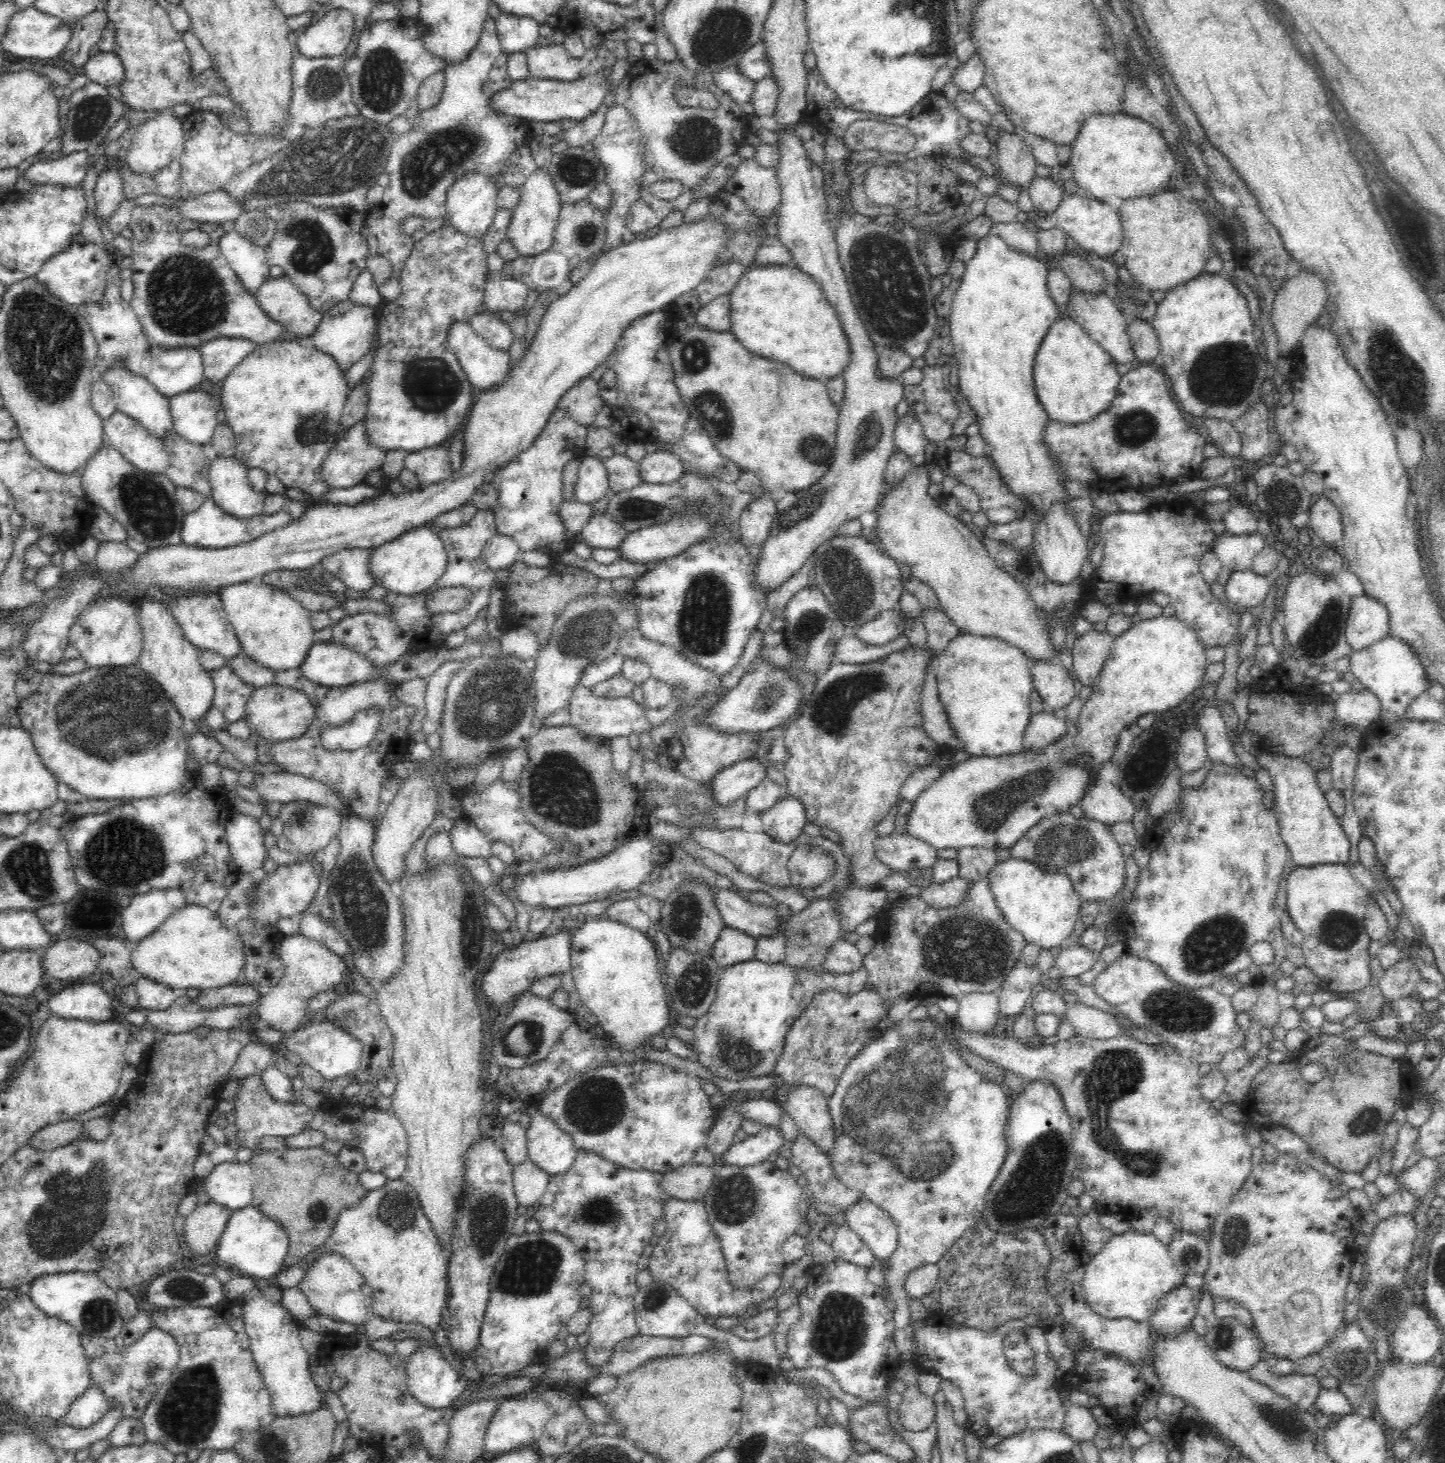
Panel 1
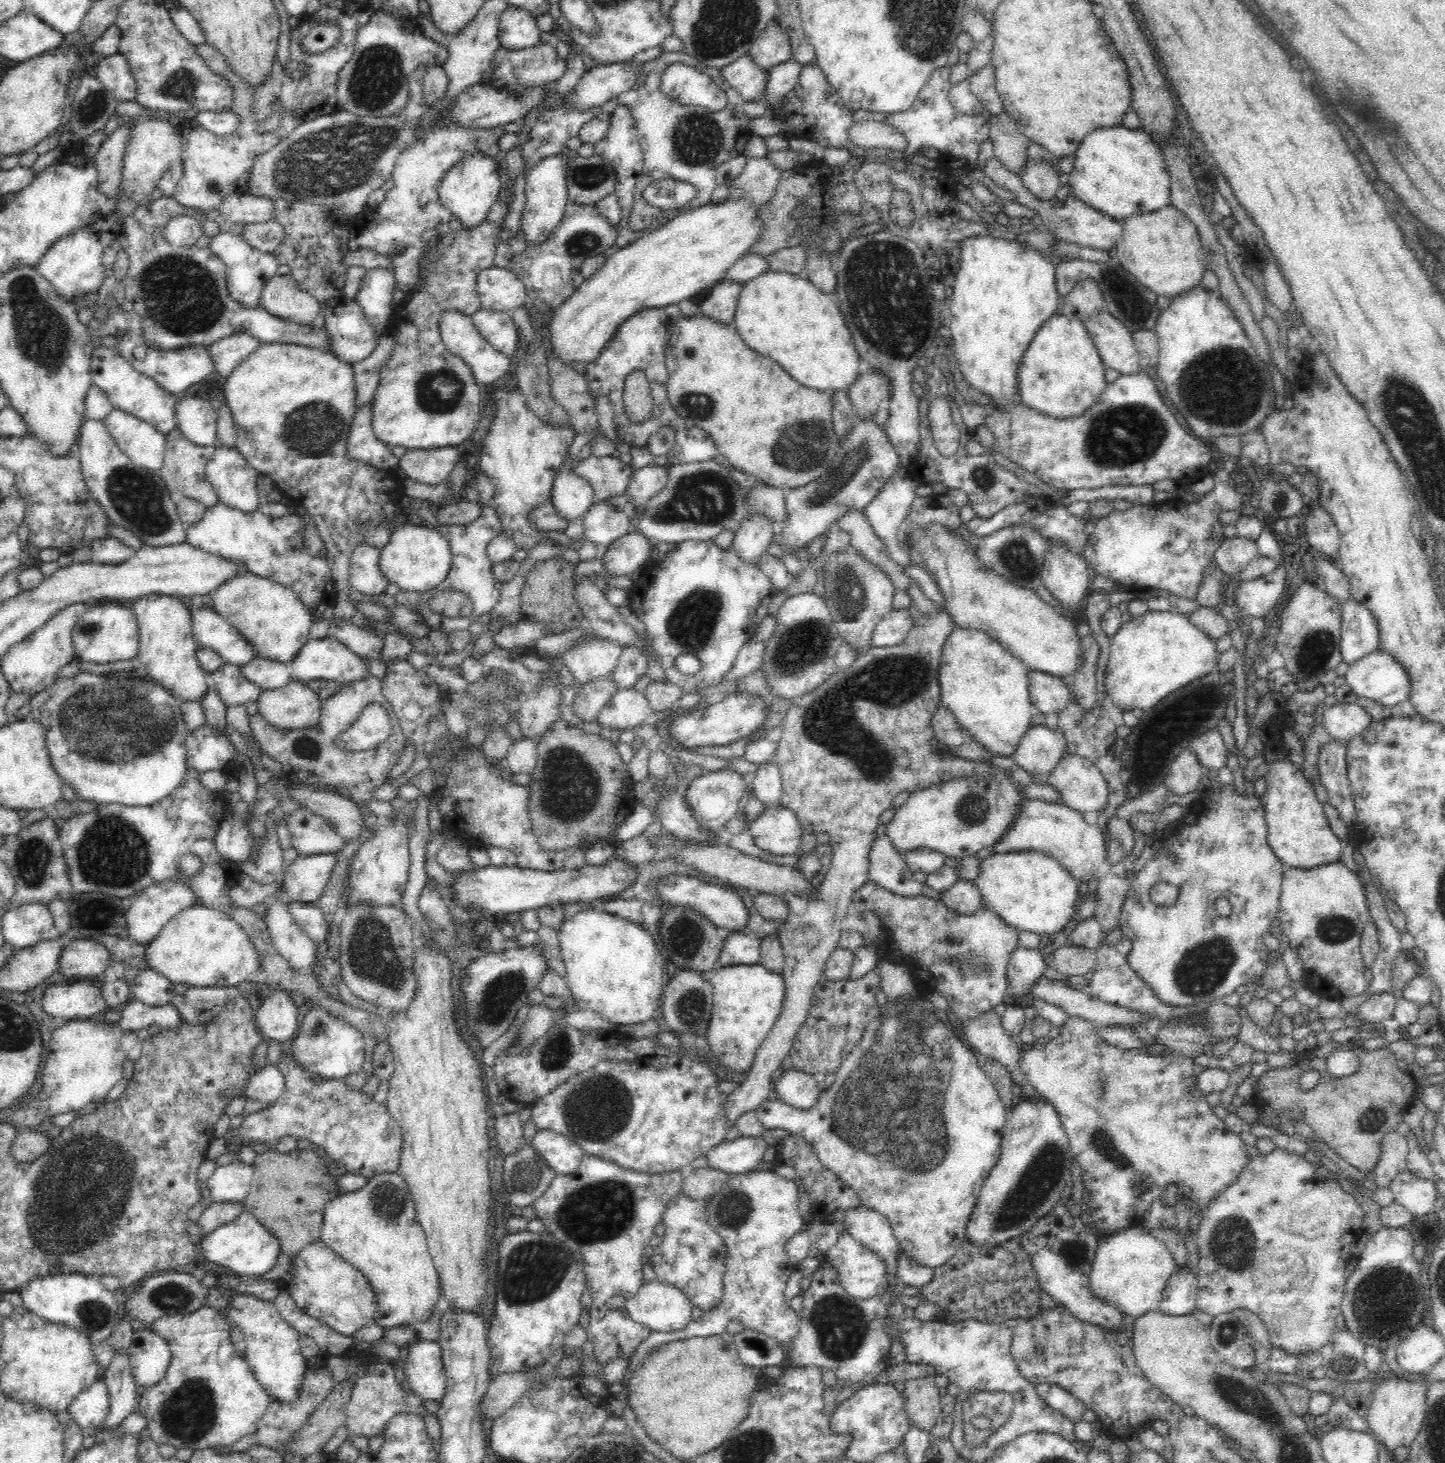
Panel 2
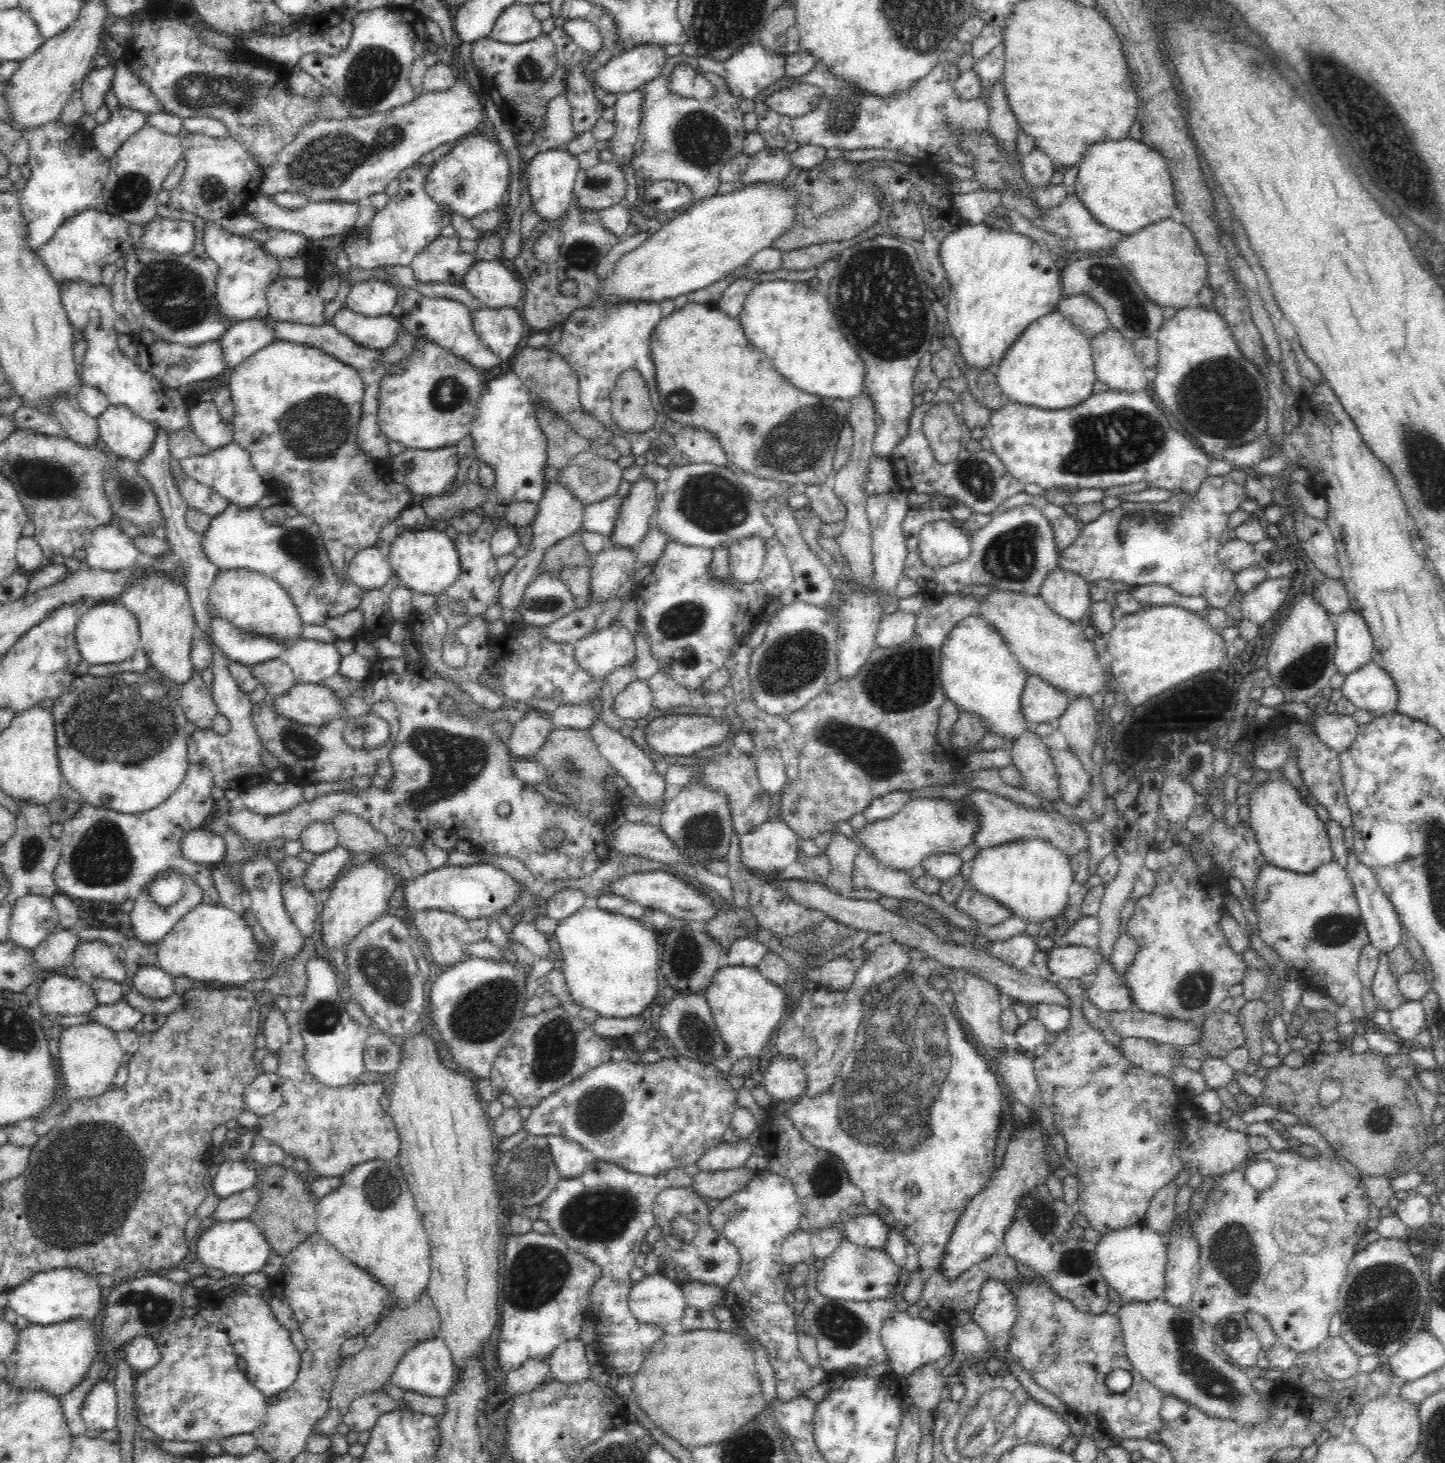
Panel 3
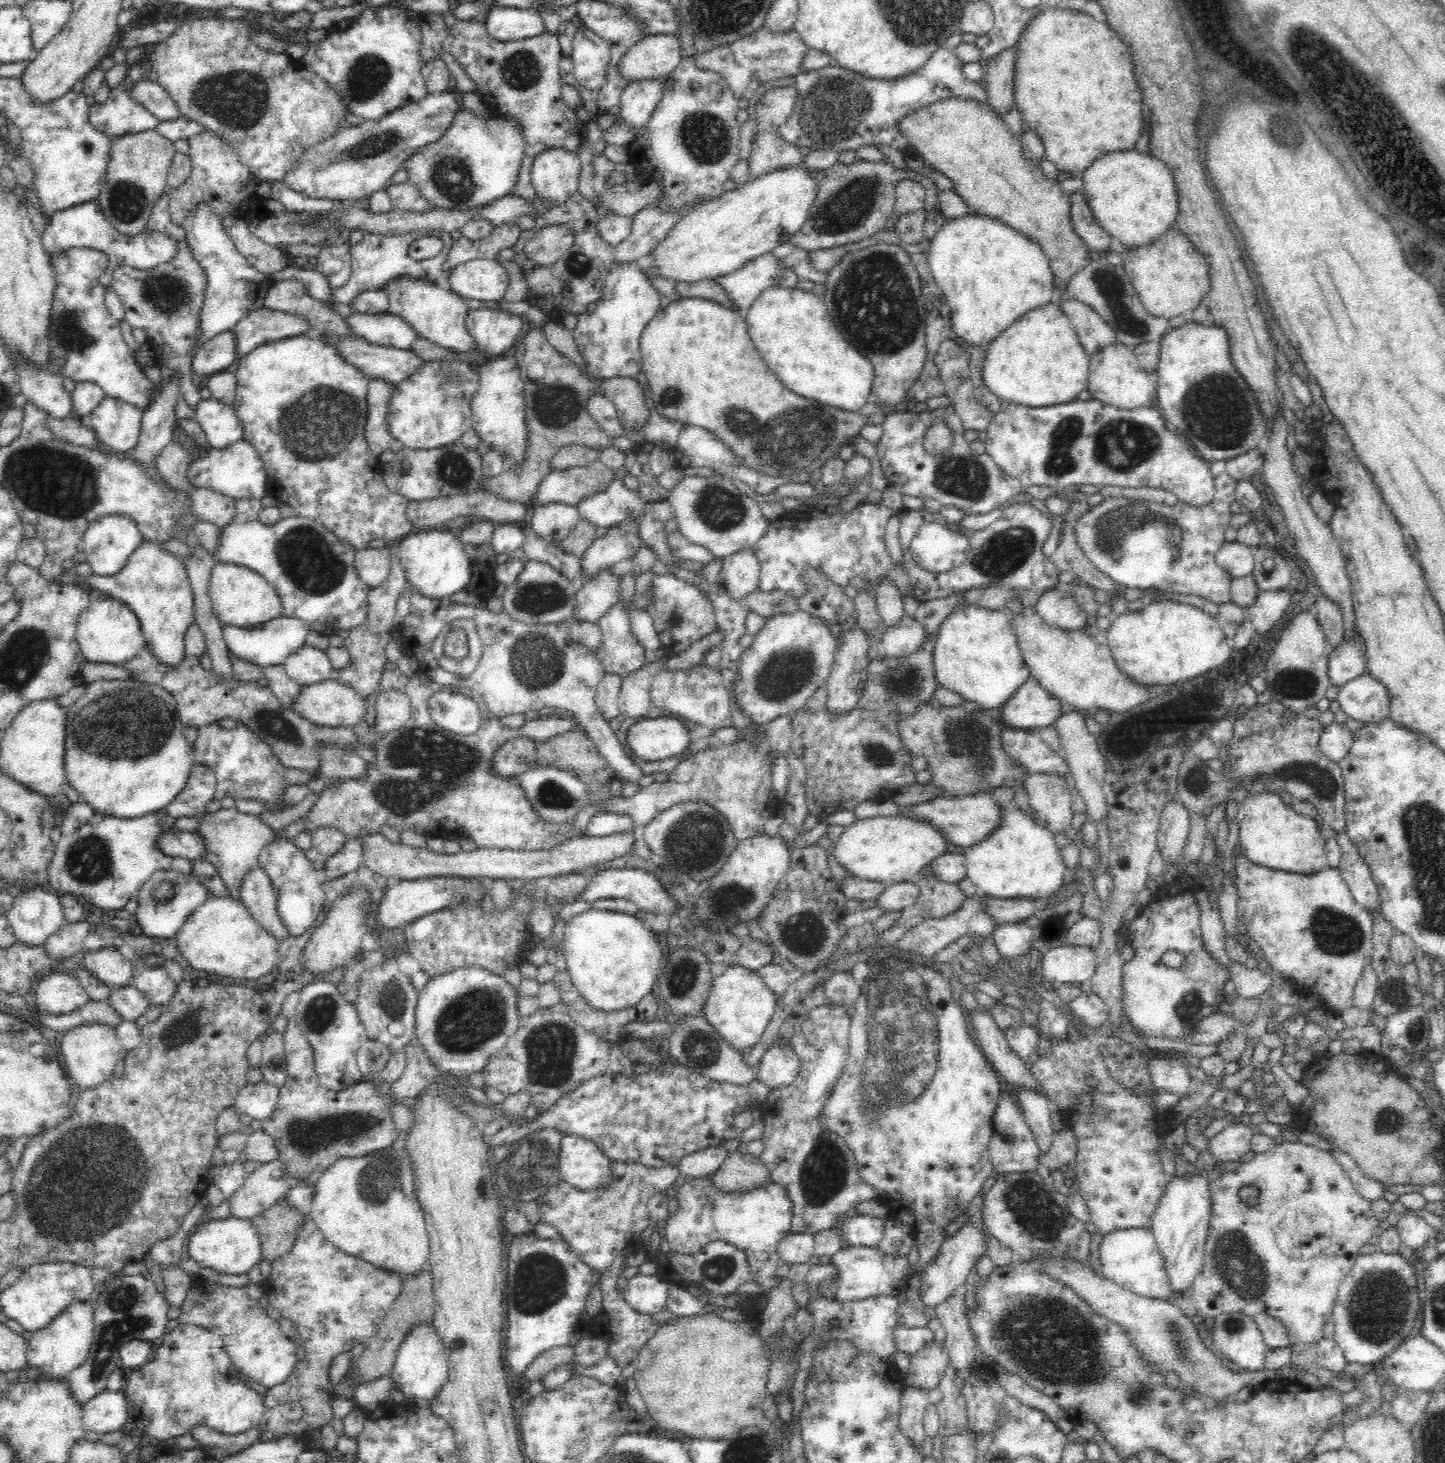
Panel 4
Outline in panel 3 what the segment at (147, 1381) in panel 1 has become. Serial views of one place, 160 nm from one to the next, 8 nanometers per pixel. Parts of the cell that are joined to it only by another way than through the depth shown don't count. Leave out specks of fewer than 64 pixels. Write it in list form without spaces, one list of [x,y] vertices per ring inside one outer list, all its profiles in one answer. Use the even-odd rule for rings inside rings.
[[[136,1336],[123,1346],[128,1365],[135,1372],[148,1371],[159,1363],[161,1355],[154,1336]]]

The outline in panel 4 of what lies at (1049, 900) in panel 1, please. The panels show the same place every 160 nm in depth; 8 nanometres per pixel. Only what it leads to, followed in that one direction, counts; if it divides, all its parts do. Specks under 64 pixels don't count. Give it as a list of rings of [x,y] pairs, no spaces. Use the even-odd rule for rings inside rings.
[[[1004,810],[1001,825],[987,839],[972,847],[964,847],[967,878],[976,885],[977,890],[983,891],[988,897],[994,898],[1026,898],[1040,899],[1052,896],[1063,885],[1068,872],[1062,855],[1059,852],[1058,841],[1052,832],[1039,824],[1037,817],[1022,810]]]

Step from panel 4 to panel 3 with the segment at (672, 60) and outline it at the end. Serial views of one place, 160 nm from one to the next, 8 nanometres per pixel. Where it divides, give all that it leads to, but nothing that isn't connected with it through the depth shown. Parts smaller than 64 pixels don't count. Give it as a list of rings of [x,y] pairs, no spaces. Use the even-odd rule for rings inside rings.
[[[640,44],[634,48],[614,54],[601,68],[596,70],[596,84],[604,91],[618,95],[642,89],[664,68],[668,56],[664,46]]]

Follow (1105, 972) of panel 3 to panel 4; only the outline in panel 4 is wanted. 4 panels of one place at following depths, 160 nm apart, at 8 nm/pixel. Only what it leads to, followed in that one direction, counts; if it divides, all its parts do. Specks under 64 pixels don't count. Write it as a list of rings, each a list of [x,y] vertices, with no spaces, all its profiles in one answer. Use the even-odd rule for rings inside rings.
[[[1094,991],[1080,994],[1067,1003],[1067,1006],[1084,1027],[1096,1029],[1104,1025],[1107,1020],[1108,1008],[1104,1005],[1104,1000],[1100,999]]]

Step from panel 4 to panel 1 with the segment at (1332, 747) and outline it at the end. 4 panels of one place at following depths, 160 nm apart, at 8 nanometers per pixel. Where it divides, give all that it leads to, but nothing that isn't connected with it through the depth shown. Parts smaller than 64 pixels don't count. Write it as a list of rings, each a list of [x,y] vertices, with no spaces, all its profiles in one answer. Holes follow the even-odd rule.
[[[1366,687],[1342,693],[1336,702],[1338,719],[1361,730],[1376,721],[1380,711],[1380,697]]]

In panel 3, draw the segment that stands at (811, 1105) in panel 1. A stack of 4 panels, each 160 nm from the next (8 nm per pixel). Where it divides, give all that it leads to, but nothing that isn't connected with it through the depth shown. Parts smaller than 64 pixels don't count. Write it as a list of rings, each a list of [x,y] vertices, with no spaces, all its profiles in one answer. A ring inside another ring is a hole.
[[[780,1053],[772,1056],[762,1072],[762,1085],[775,1101],[800,1098],[807,1088],[806,1074],[799,1061]]]

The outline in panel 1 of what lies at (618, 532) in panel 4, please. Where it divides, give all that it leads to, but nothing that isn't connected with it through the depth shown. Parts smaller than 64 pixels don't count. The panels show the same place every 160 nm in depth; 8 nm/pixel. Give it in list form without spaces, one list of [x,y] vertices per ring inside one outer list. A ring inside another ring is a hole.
[[[666,446],[646,454],[640,462],[642,481],[666,484],[676,482],[685,474],[682,460]]]

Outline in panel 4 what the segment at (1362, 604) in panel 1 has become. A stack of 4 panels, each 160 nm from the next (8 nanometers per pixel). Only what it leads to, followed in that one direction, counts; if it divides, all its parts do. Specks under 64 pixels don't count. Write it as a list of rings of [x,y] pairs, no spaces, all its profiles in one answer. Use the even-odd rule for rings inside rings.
[[[1358,634],[1351,641],[1341,643],[1328,656],[1330,685],[1341,687],[1367,672],[1366,645]]]

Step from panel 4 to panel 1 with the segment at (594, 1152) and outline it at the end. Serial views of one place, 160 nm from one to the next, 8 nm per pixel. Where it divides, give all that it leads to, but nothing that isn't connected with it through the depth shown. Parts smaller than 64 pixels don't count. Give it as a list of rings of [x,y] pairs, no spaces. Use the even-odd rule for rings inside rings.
[[[533,1105],[525,1110],[531,1116],[525,1129],[528,1159],[549,1175],[566,1172],[580,1149],[574,1138]]]

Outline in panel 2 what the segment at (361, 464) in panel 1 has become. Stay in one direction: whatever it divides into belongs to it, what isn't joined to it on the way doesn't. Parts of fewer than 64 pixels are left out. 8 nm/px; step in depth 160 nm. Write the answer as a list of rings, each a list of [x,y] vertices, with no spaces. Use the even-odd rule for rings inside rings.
[[[372,404],[358,408],[353,416],[346,442],[346,459],[376,470],[396,470],[400,460],[392,455],[391,447],[380,442],[373,433]]]

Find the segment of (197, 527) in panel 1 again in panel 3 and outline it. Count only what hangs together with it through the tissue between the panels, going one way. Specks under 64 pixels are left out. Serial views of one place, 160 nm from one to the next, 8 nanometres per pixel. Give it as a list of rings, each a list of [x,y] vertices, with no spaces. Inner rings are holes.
[[[230,503],[224,512],[211,518],[208,528],[202,534],[201,546],[210,562],[219,570],[243,568],[274,579],[288,591],[302,619],[302,626],[320,626],[324,625],[328,618],[342,616],[350,610],[358,610],[365,590],[354,584],[348,576],[346,578],[337,576],[328,551],[325,550],[317,523],[314,519],[297,514],[294,517],[287,517],[281,525],[270,524],[263,519],[262,508],[258,504],[244,508],[239,504]]]

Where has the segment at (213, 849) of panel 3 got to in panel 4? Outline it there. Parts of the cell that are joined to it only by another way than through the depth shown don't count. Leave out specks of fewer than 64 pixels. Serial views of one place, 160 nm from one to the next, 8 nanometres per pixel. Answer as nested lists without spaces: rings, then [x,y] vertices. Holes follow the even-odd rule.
[[[171,830],[160,836],[157,848],[164,852],[164,855],[192,862],[202,859],[202,854],[205,852],[205,842],[203,841],[204,838],[196,833]]]

